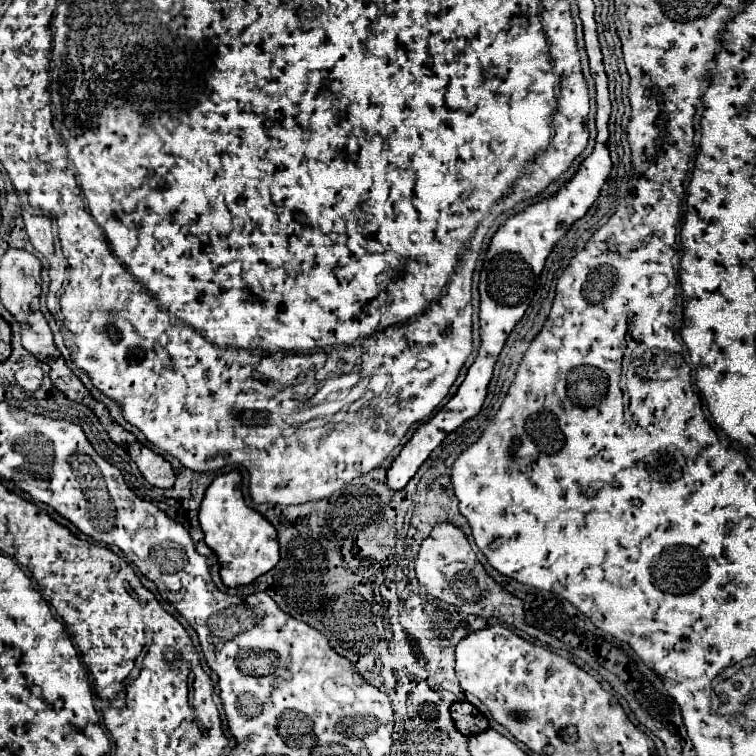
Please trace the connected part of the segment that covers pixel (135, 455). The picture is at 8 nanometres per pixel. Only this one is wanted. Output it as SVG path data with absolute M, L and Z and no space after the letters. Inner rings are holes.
M98 414L98 418L100 418L102 426L108 430L110 438L126 448L126 452L136 462L142 476L152 486L156 486L156 488L172 488L174 486L176 476L174 476L174 470L172 470L170 462L164 462L164 458L160 454L156 454L154 450L140 444L130 432L126 432L120 426L112 424L112 418L108 414Z

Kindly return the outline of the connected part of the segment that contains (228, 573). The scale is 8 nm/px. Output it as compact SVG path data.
M236 470L220 474L208 486L204 500L200 504L200 526L206 544L214 550L220 562L220 576L224 586L236 588L254 582L258 576L266 574L280 560L276 528L256 510L248 508L240 490L240 474Z

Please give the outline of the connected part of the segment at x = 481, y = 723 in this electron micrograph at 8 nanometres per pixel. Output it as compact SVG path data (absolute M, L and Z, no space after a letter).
M454 702L450 706L450 714L454 718L456 728L464 736L474 736L488 728L488 720L484 718L484 714L478 708L474 708L470 702Z

